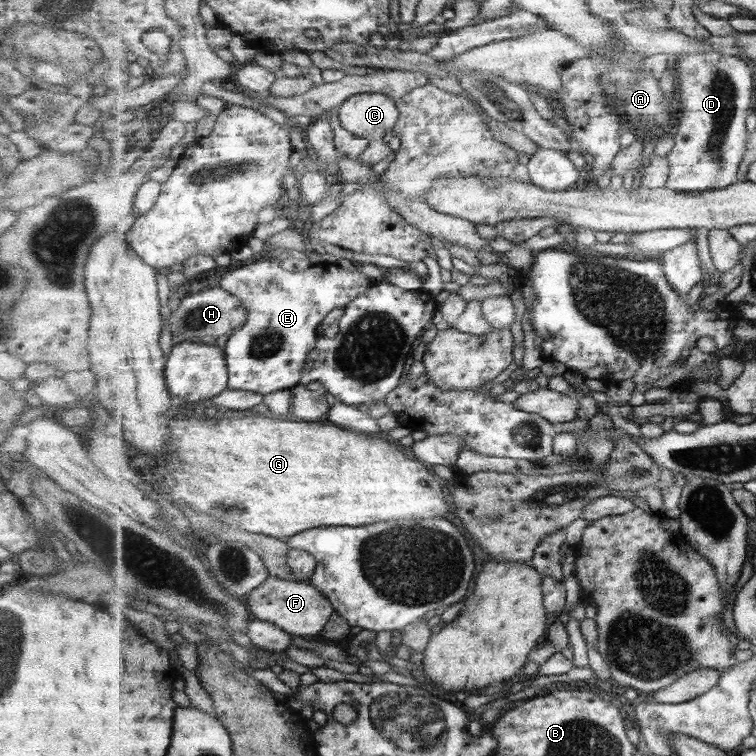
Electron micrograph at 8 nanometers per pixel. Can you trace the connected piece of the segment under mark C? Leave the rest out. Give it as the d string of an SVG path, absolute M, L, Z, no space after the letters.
M357 94L337 110L343 127L355 136L369 140L388 137L400 117L396 101L386 94Z

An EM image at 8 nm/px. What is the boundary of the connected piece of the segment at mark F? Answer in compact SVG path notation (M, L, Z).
M269 576L259 588L249 592L246 600L251 608L251 614L255 617L254 620L275 623L275 626L281 627L289 634L303 638L321 635L335 612L330 599L315 585L274 576Z

